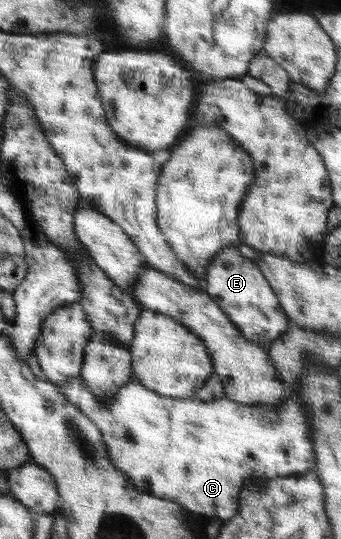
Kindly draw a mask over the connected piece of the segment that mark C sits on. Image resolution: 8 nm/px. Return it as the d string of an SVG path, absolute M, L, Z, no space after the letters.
M75 376L69 378L64 384L56 384L62 394L66 395L66 398L78 408L78 411L82 412L84 416L88 417L88 420L94 422L94 426L101 432L102 440L108 448L108 458L111 463L119 468L122 474L128 476L132 486L141 493L146 493L158 498L172 500L178 504L181 504L188 511L192 511L198 515L207 515L209 517L217 516L222 521L227 521L229 518L236 516L239 509L240 491L244 488L244 484L247 479L252 475L262 475L271 479L277 477L288 477L291 475L306 474L310 470L315 468L314 448L312 448L312 436L310 436L310 430L308 430L308 412L302 399L299 399L298 395L289 391L286 395L283 403L276 405L275 407L263 407L262 405L241 405L235 403L233 400L226 398L225 396L215 401L203 401L196 396L188 398L172 398L159 395L157 392L142 386L139 382L128 382L124 386L118 389L118 392L109 398L109 400L103 400L103 398L96 398L92 391L87 387L87 384L83 382L81 376Z

